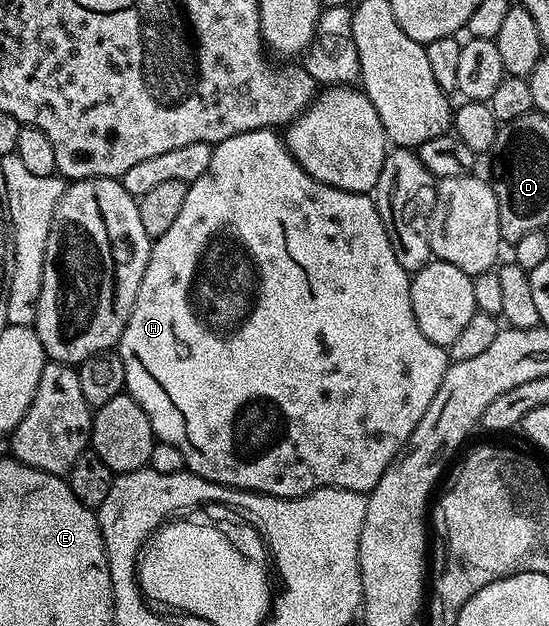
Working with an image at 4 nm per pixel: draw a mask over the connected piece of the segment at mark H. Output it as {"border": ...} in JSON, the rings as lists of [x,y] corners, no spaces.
{"border":[[[275,128],[255,129],[239,133],[230,139],[222,139],[217,145],[212,146],[210,167],[206,167],[206,171],[202,171],[202,175],[198,175],[198,179],[189,184],[186,203],[182,203],[182,212],[178,214],[178,219],[174,219],[174,224],[168,228],[166,235],[153,240],[150,259],[146,263],[146,275],[142,275],[142,287],[138,287],[138,299],[134,299],[130,319],[122,331],[118,346],[122,367],[126,367],[124,388],[128,396],[134,399],[134,403],[138,403],[142,411],[146,411],[146,419],[150,419],[153,438],[156,441],[170,443],[170,447],[178,447],[178,451],[182,451],[182,459],[187,472],[197,473],[202,479],[226,485],[229,489],[267,493],[269,497],[304,497],[315,489],[349,489],[355,493],[367,495],[372,492],[372,488],[376,486],[388,464],[404,448],[414,427],[418,427],[422,415],[426,415],[426,407],[430,407],[434,395],[438,395],[438,387],[442,387],[442,379],[450,364],[447,348],[430,343],[430,339],[422,335],[422,327],[418,327],[418,319],[414,319],[414,307],[410,303],[411,286],[410,275],[394,256],[394,247],[390,247],[390,239],[386,235],[386,227],[376,210],[376,202],[369,194],[347,193],[329,185],[321,185],[310,175],[306,175],[304,168],[298,164],[288,146],[285,145],[283,136]]]}

